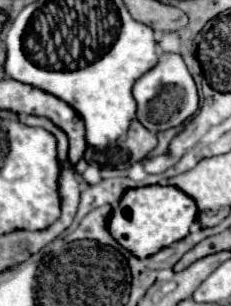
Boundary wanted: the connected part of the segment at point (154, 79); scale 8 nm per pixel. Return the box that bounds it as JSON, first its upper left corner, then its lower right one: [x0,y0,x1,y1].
[134,54,198,134]

